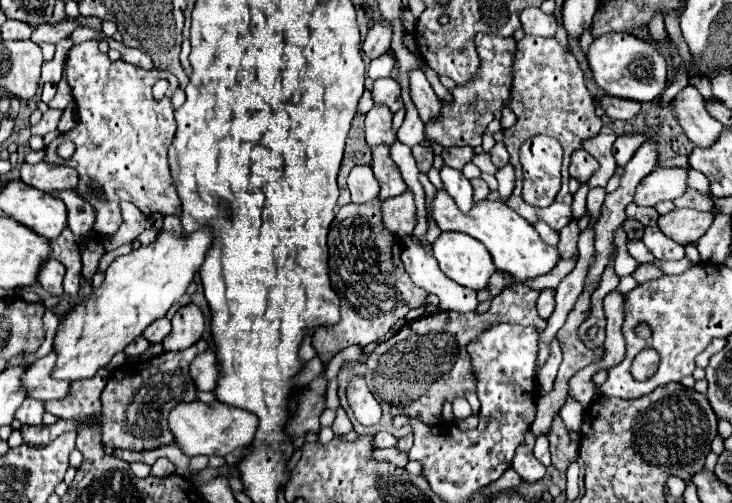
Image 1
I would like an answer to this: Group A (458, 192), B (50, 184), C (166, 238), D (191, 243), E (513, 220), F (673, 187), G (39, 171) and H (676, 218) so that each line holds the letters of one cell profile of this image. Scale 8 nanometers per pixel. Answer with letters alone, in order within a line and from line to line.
A
B G
C D
E
F
H

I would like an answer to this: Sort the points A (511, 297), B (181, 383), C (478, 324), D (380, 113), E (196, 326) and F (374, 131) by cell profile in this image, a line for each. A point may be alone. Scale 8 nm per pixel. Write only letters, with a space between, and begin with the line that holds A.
A C
B
D F
E

